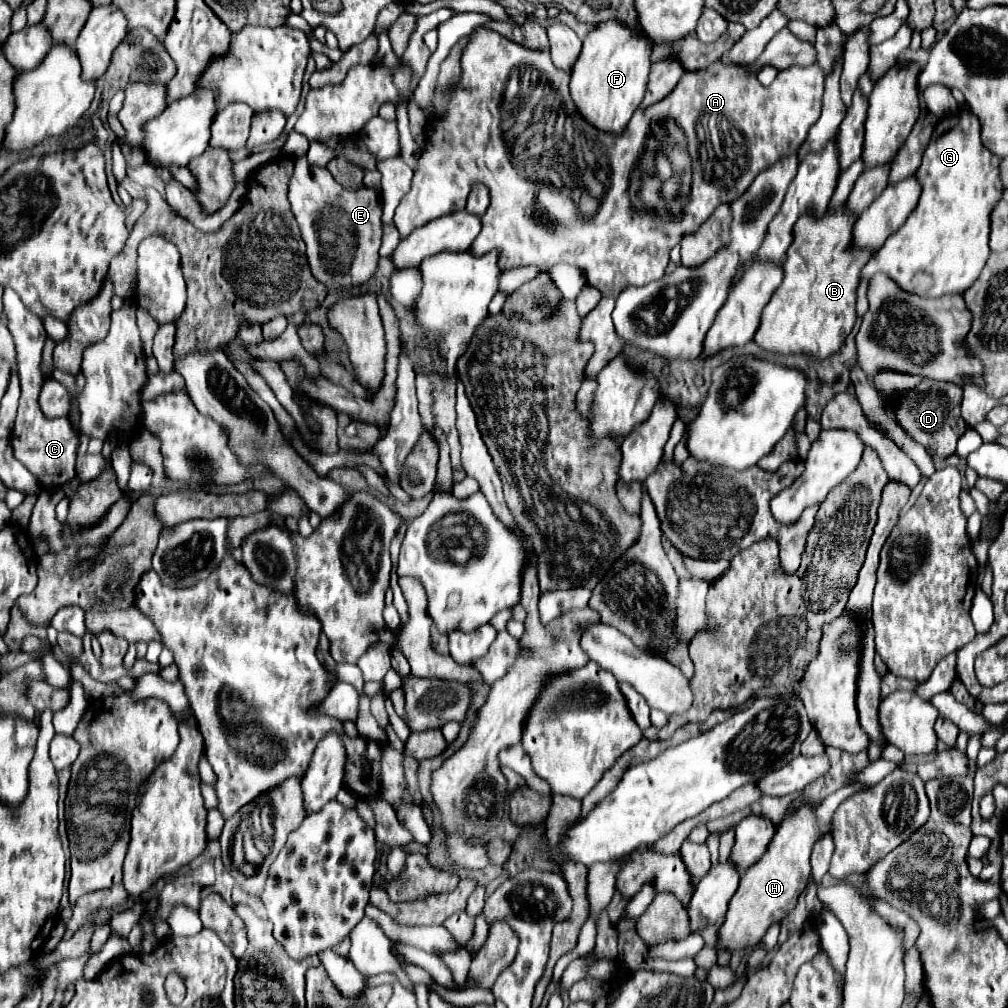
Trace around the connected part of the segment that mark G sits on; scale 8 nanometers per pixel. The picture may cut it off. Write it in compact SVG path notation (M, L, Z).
M959 111L937 121L923 153L923 163L915 173L921 185L919 203L905 225L867 261L861 271L863 279L871 279L881 271L903 291L921 297L963 293L973 285L989 257L989 215L1003 191L999 179L1001 159L981 143L979 133L979 119L969 111Z

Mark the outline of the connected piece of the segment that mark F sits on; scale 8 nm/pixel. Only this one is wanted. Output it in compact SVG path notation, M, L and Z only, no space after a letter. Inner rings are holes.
M617 21L601 23L587 35L569 83L571 99L587 123L605 133L623 133L645 95L651 65L649 43Z

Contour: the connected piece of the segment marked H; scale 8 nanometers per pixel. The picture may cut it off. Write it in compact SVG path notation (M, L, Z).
M805 805L795 809L789 817L785 817L779 823L763 857L741 875L739 889L729 901L725 921L717 931L717 949L733 951L757 945L767 933L769 925L781 921L797 905L797 897L807 887L807 879L811 875L809 857L813 843L821 835L831 831L829 825L823 827L817 823L813 811L815 811L813 807Z

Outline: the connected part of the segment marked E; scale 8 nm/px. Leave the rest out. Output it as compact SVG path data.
M303 155L295 159L295 173L289 181L289 201L307 245L307 259L313 277L319 283L325 283L329 293L367 283L375 273L383 235L381 195L367 187L357 191L343 189L325 167L311 165Z

